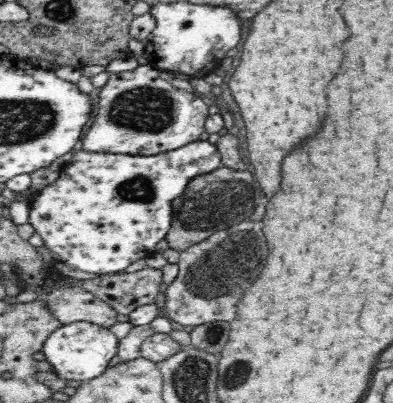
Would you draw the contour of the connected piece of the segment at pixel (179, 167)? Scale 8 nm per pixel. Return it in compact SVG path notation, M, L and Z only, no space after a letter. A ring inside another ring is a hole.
M197 140L179 147L179 149L165 151L157 155L125 155L117 153L93 153L92 151L79 151L73 154L73 159L69 163L64 163L59 169L59 178L56 182L46 186L41 191L32 195L30 208L28 209L28 222L34 227L34 231L43 238L44 245L49 250L57 253L60 261L65 261L67 265L87 271L87 273L97 273L97 275L105 275L105 273L123 273L128 265L131 265L137 259L143 259L143 251L156 251L156 245L165 238L169 228L170 221L174 217L172 209L172 201L179 197L186 190L186 185L195 179L198 175L205 175L215 171L222 166L221 156L216 148L216 144L211 144L207 140Z

